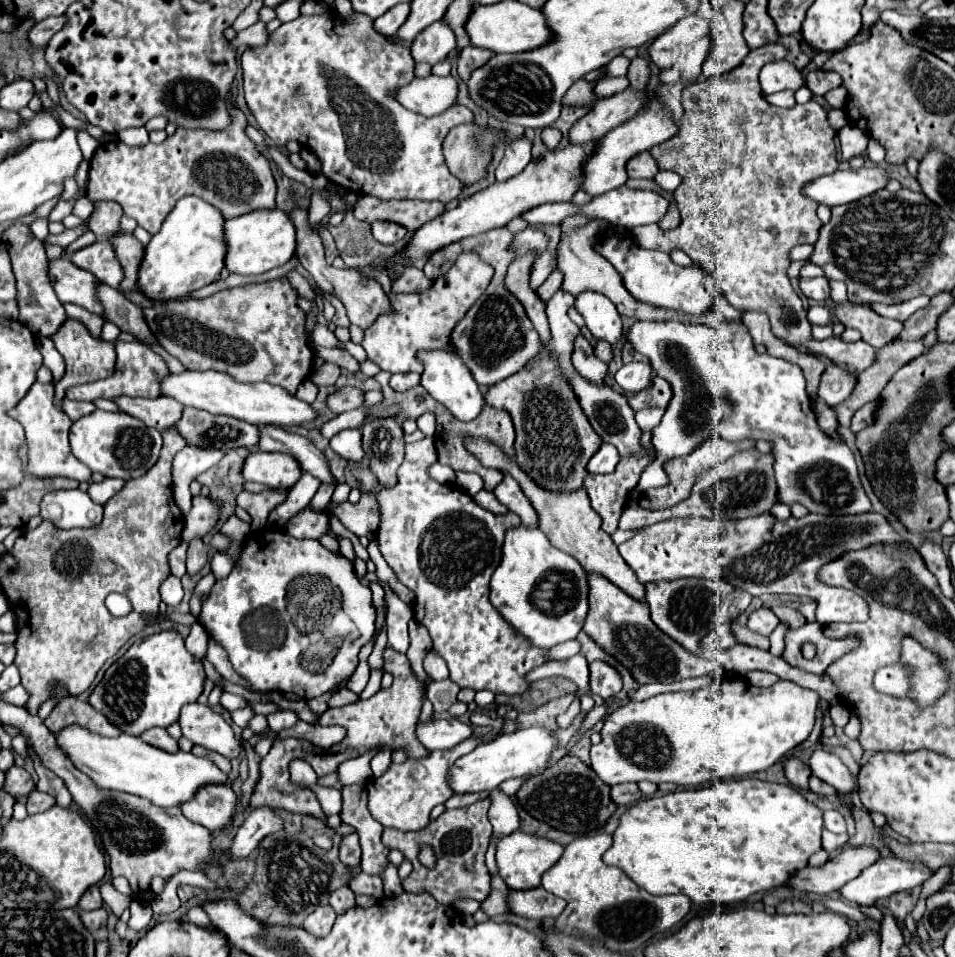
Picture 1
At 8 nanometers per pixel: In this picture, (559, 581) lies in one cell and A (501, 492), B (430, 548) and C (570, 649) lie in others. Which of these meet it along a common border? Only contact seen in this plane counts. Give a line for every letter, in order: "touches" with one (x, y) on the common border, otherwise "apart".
A: touches (528, 525)
B: touches (495, 606)
C: touches (562, 642)

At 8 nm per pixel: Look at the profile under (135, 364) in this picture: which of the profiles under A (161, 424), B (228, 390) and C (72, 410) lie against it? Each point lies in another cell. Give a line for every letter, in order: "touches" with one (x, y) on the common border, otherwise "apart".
A: touches (136, 397)
B: touches (159, 383)
C: touches (77, 400)

